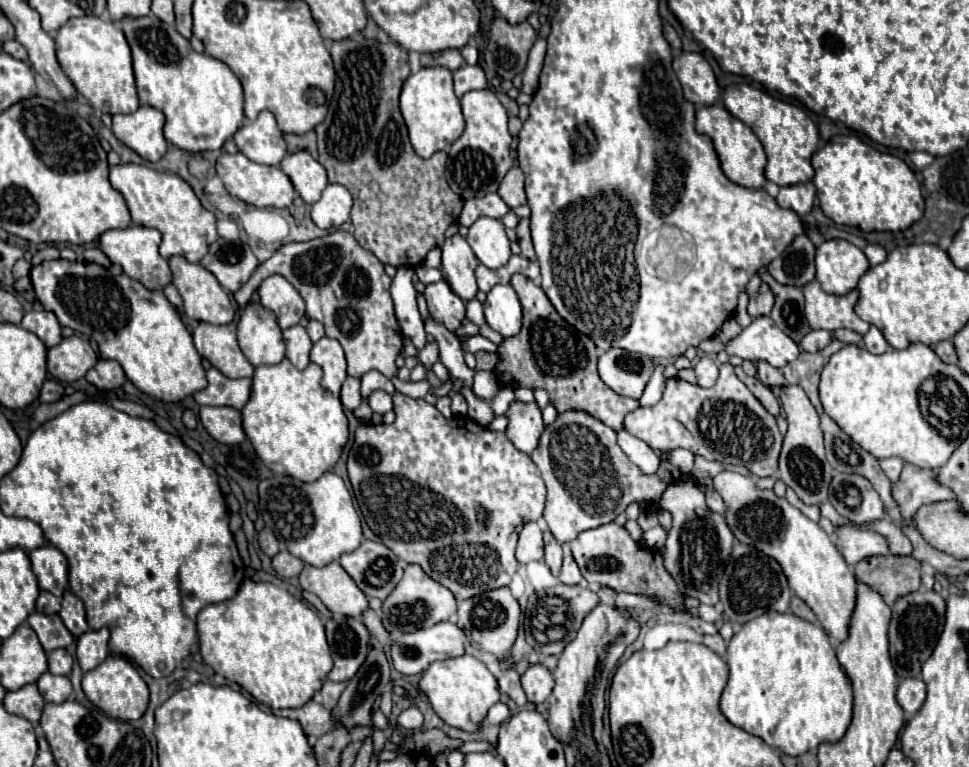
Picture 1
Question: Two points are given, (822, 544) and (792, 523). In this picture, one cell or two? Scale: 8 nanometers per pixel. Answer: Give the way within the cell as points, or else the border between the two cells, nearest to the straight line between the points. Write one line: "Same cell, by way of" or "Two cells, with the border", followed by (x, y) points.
Same cell, by way of (810, 532)

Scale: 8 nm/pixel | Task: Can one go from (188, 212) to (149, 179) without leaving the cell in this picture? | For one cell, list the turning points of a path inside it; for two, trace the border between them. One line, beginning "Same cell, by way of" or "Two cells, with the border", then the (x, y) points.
Same cell, by way of (157, 206)

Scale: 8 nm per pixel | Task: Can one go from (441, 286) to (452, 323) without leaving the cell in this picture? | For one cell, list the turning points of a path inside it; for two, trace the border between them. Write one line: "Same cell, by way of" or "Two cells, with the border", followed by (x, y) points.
Same cell, by way of (445, 305)

